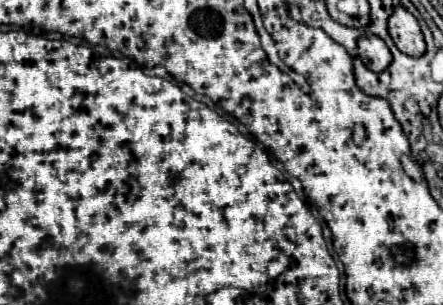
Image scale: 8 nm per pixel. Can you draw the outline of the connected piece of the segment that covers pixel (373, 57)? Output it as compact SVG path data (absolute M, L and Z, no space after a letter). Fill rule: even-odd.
M362 37L358 41L358 55L364 65L376 73L384 71L392 61L392 53L380 37Z

